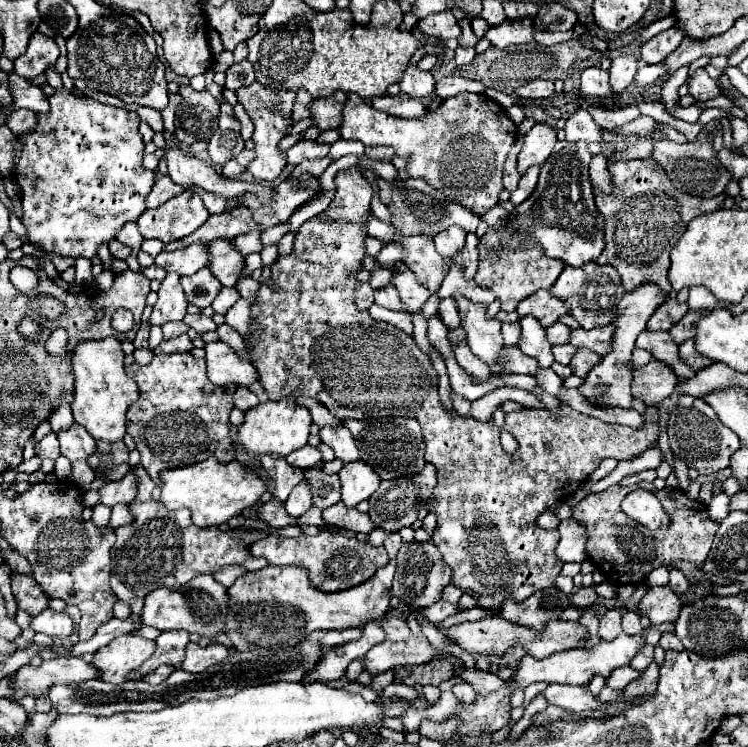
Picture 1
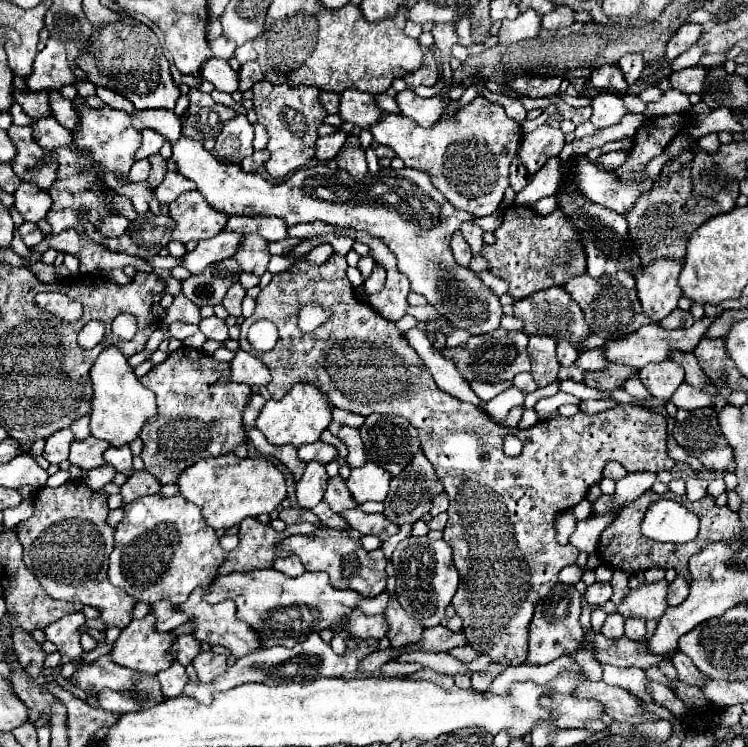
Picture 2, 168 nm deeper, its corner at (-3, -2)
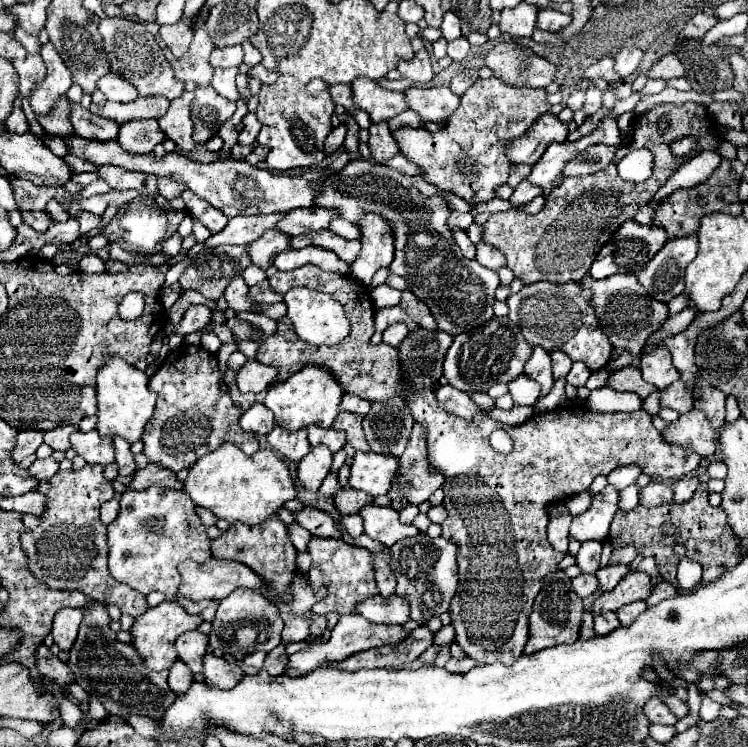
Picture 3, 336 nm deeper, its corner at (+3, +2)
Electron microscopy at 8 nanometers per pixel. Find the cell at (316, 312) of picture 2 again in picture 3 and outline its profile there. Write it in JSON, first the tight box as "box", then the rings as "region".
{"box":[284,287,352,345],"region":[[[296,287],[284,295],[284,303],[288,305],[288,319],[292,321],[298,337],[312,345],[338,345],[348,337],[352,329],[350,321],[346,319],[344,307],[326,293],[306,287]]]}

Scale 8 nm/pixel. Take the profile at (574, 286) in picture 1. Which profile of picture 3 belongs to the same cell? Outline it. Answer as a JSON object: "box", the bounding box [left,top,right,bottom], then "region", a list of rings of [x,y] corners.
{"box":[580,275,668,355],"region":[[[612,275],[608,279],[596,281],[592,277],[584,277],[580,281],[582,287],[592,289],[592,307],[596,311],[598,321],[602,323],[602,331],[612,341],[614,347],[626,349],[632,355],[638,355],[646,345],[646,339],[662,327],[668,317],[668,305],[656,301],[636,279],[636,275]]]}

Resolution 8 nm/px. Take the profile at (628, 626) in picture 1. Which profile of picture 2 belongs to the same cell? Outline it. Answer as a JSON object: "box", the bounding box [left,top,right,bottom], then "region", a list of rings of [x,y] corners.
{"box":[626,617,646,641],"region":[[[638,617],[626,619],[626,637],[630,637],[632,641],[642,641],[646,637],[646,623]]]}

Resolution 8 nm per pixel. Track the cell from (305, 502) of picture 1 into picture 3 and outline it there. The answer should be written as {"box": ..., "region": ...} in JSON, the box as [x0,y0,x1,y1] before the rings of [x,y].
{"box":[298,445,332,491],"region":[[[316,445],[298,465],[298,481],[306,491],[318,491],[332,465],[332,451],[326,445]]]}

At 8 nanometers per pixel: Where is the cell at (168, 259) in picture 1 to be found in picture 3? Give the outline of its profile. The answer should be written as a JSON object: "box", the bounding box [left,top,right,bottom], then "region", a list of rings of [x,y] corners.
{"box":[204,213,284,247],"region":[[[272,213],[272,215],[256,215],[256,217],[234,217],[228,221],[228,225],[220,231],[220,233],[214,233],[204,245],[206,247],[218,247],[218,245],[248,245],[252,241],[256,241],[256,237],[260,237],[260,233],[266,233],[268,229],[276,227],[280,221],[284,219],[284,213]]]}

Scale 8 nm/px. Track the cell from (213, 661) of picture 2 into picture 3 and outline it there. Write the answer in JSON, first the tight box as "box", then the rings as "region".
{"box":[204,653,244,689],"region":[[[208,653],[204,657],[204,677],[206,677],[206,683],[212,687],[232,689],[234,685],[240,683],[240,677],[244,677],[244,671],[238,665]]]}

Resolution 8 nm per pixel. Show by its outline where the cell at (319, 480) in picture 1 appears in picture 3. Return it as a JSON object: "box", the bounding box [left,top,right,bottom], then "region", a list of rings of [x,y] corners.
{"box":[334,489,374,515],"region":[[[340,489],[334,495],[334,503],[336,503],[340,515],[360,513],[360,509],[364,505],[370,505],[372,501],[374,501],[374,497],[368,497],[368,493],[360,493],[356,489]]]}

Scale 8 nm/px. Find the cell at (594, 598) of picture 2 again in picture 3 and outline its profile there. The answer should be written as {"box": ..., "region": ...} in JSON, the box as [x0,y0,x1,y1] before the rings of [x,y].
{"box":[596,565,630,591],"region":[[[608,565],[608,567],[602,567],[596,577],[598,577],[598,583],[600,583],[600,589],[602,591],[612,591],[620,579],[624,579],[628,575],[630,567],[628,565]]]}

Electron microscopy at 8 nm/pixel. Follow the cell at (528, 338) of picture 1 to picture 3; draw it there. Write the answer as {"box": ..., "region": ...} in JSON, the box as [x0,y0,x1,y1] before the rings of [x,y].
{"box":[526,347,554,395],"region":[[[534,347],[534,353],[526,363],[526,377],[540,383],[540,387],[542,387],[540,395],[550,393],[550,389],[554,385],[554,377],[552,377],[552,365],[550,365],[550,353],[548,351],[544,351],[542,347]]]}

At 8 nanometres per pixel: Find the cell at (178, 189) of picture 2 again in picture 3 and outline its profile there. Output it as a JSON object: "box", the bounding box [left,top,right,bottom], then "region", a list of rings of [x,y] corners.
{"box":[158,177,184,199],"region":[[[160,177],[158,179],[158,191],[162,197],[166,199],[174,199],[174,197],[180,197],[182,191],[184,191],[184,185],[180,185],[178,181],[170,179],[170,177]]]}

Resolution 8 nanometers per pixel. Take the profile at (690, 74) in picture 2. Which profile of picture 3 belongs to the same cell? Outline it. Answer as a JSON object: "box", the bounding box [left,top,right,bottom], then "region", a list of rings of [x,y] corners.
{"box":[646,55,684,81],"region":[[[664,55],[646,71],[646,77],[648,79],[664,79],[664,81],[674,79],[674,77],[684,77],[684,67],[676,55]]]}

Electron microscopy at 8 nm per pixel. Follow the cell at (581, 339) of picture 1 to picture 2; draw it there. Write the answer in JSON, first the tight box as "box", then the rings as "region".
{"box":[604,317,712,369],"region":[[[702,317],[698,319],[692,327],[688,329],[674,329],[674,331],[668,331],[668,329],[662,329],[660,325],[656,323],[650,323],[646,327],[640,327],[638,331],[622,337],[622,339],[610,339],[604,343],[604,355],[608,361],[616,361],[616,363],[622,363],[622,365],[630,365],[634,369],[642,369],[644,365],[648,363],[658,363],[658,361],[664,361],[670,357],[672,351],[692,351],[696,347],[696,343],[702,339],[704,331],[708,329],[708,325],[712,323],[710,317]]]}

